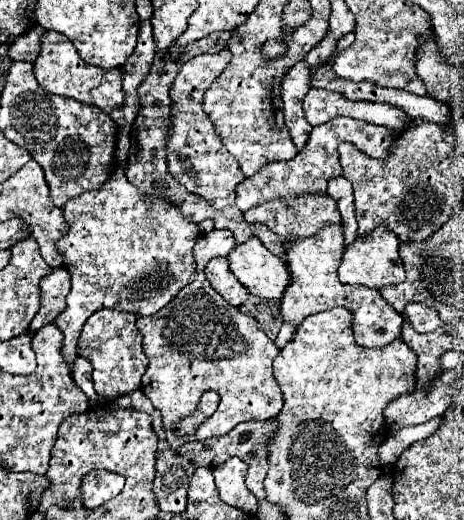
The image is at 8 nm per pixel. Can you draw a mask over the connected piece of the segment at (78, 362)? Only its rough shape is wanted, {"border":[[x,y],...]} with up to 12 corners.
{"border":[[75,358],[73,380],[93,400],[103,400],[91,380],[89,362]]}

